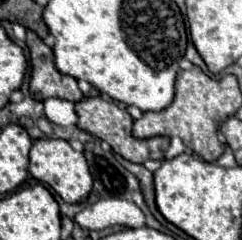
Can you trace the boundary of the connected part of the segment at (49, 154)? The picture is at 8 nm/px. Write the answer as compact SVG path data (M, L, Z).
M39 139L31 147L31 163L29 173L39 179L41 183L49 185L63 201L67 203L81 203L89 197L93 189L93 177L89 173L85 155L75 151L69 141L63 139Z

